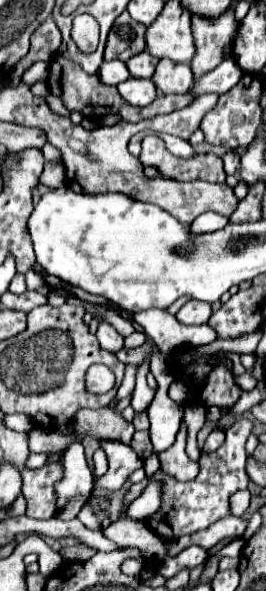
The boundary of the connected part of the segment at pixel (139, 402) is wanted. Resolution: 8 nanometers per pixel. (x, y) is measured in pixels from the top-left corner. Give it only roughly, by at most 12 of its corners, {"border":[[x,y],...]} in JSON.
{"border":[[149,361],[139,367],[131,407],[147,411],[151,389],[147,385]]}

